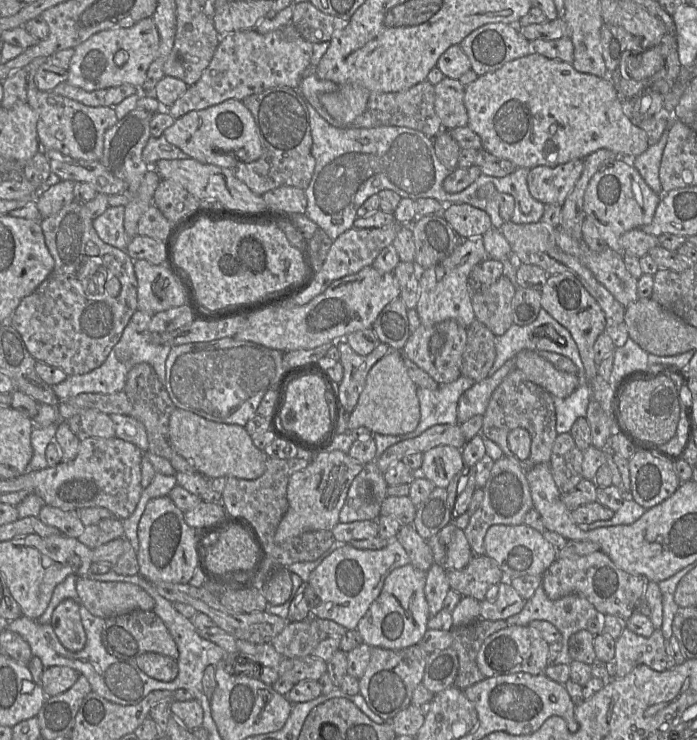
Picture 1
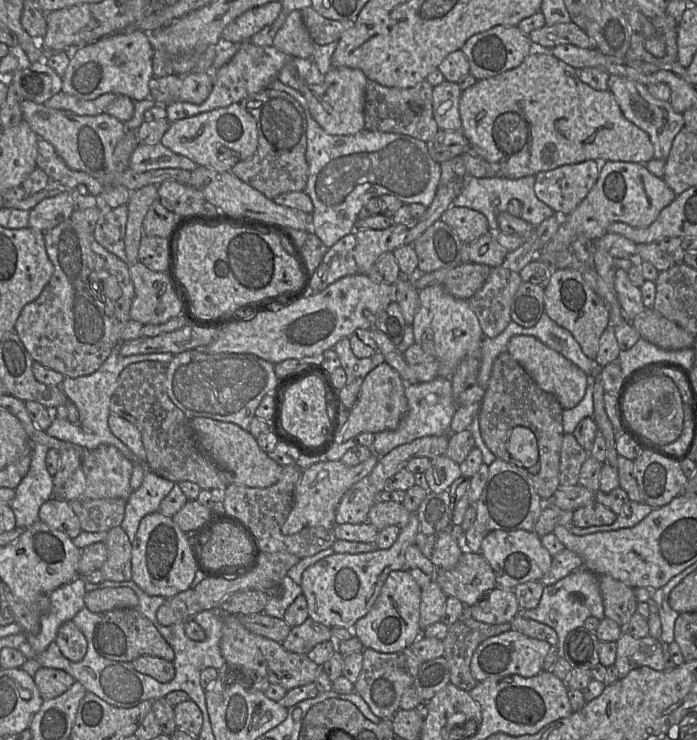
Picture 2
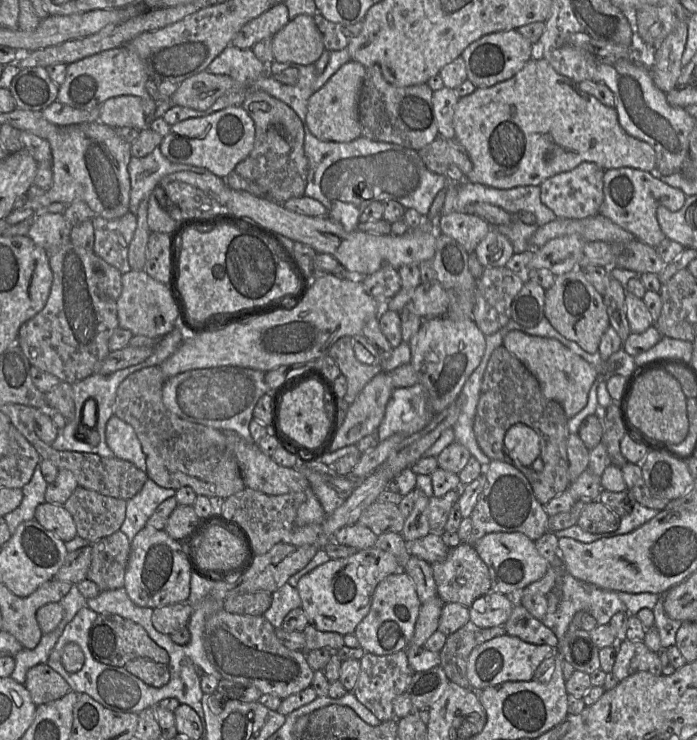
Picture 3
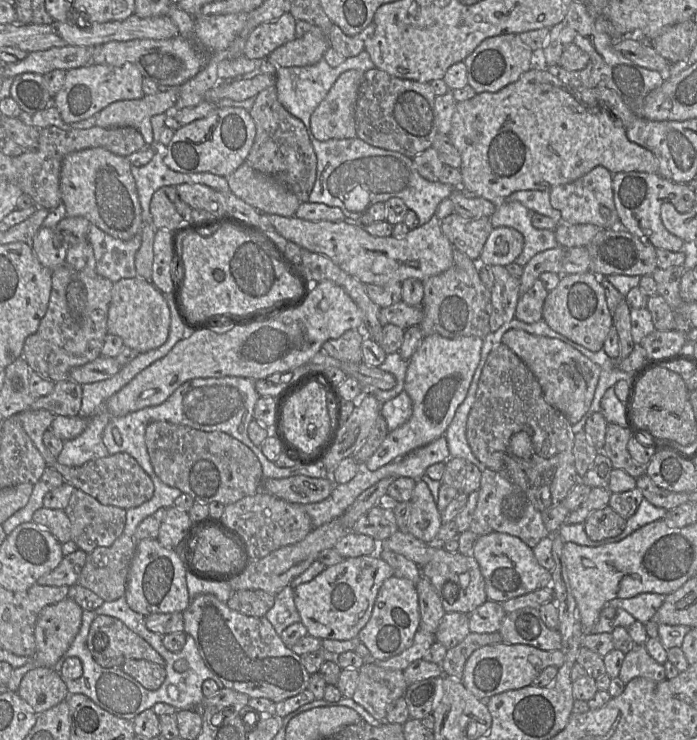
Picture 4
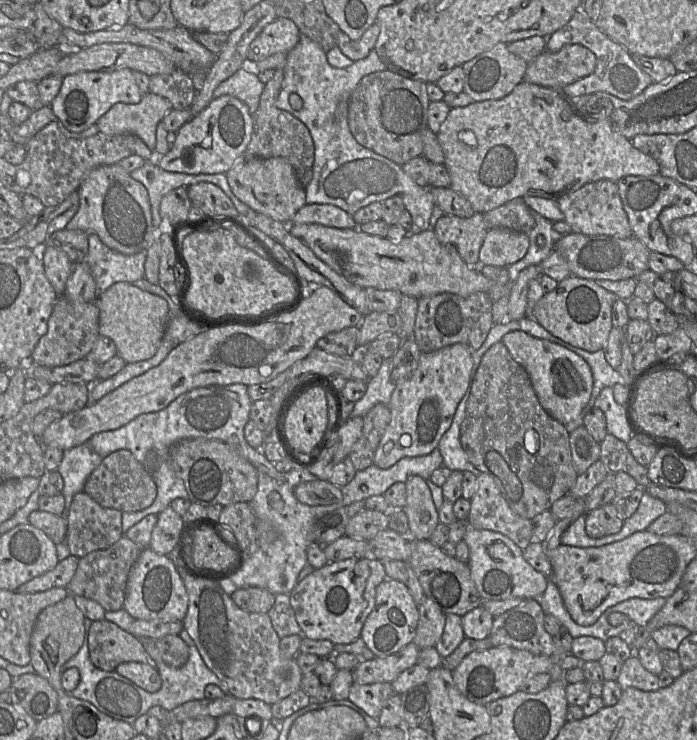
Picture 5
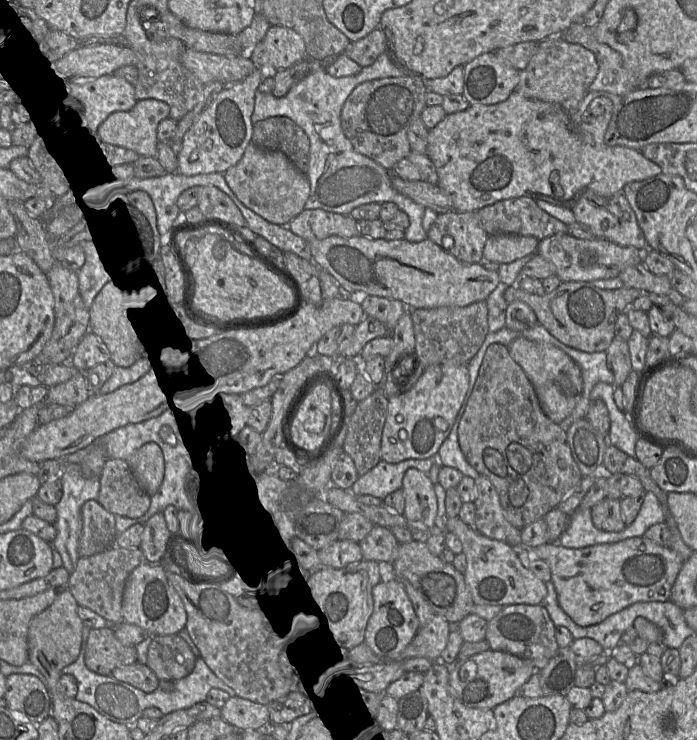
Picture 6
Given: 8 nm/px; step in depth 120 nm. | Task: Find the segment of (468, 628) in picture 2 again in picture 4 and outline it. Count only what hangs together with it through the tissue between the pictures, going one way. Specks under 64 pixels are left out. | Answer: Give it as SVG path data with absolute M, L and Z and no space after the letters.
M499 631L481 634L470 632L462 642L447 650L441 663L443 674L454 679L462 679L465 663L475 650L501 642L503 640Z

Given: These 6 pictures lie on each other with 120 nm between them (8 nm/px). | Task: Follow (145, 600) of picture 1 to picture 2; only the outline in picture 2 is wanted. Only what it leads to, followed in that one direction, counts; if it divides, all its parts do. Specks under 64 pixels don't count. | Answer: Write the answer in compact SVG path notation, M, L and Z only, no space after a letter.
M128 587L103 588L88 591L84 603L91 612L102 614L117 608L136 608L139 599Z

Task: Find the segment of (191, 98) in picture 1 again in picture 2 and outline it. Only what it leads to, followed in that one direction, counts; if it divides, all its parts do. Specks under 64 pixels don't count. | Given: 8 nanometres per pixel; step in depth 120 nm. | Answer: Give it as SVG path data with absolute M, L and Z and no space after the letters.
M246 41L239 45L236 54L228 63L217 70L212 70L213 88L203 103L172 102L166 106L167 119L172 123L202 112L227 107L233 103L239 103L244 98L252 96L264 89L269 89L270 83L274 79L277 79L279 71L291 58L296 57L292 57L278 50L273 45L258 46L251 41Z

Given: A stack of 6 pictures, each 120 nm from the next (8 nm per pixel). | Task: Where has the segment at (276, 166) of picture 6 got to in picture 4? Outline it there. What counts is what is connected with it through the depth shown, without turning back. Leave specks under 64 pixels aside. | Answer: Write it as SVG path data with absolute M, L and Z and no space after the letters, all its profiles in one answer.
M243 163L227 178L230 190L241 200L265 214L295 216L301 204L283 183Z

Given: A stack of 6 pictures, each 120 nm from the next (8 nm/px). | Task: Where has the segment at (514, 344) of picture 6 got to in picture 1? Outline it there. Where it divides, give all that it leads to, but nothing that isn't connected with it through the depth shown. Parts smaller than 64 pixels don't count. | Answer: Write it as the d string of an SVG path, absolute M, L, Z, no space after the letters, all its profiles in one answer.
M522 350L514 359L516 368L521 370L528 380L544 388L553 397L566 398L579 386L576 374L557 370L535 351Z

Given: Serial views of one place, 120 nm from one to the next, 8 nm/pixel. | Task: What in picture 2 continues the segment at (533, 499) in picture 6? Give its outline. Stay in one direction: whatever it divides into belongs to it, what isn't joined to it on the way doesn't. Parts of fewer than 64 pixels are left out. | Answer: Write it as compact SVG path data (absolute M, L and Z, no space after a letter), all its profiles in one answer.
M507 351L495 358L479 411L482 439L496 458L511 464L507 451L507 432L516 426L523 426L534 433L539 451L539 471L532 474L529 468L517 468L528 476L530 484L544 502L548 501L560 486L560 451L564 436L562 411L557 398L540 389Z

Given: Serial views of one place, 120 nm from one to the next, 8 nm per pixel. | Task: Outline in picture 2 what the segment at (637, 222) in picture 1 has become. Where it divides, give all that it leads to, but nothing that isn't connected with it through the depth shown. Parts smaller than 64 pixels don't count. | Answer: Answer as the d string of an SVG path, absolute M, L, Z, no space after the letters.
M607 161L601 163L599 178L588 195L561 224L553 238L546 244L548 251L572 249L579 236L596 241L605 234L611 223L621 222L634 228L650 226L660 212L677 197L663 178L653 175L644 164Z

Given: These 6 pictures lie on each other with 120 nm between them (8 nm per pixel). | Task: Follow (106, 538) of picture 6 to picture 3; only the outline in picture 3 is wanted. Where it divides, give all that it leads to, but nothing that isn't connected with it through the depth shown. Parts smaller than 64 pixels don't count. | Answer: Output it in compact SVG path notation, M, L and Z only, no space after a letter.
M77 486L63 506L74 520L77 535L93 544L120 530L127 500Z

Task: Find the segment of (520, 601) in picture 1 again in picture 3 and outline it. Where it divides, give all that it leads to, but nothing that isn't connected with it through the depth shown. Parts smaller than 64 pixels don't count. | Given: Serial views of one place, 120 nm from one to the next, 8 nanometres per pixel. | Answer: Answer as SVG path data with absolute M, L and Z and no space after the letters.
M490 592L469 608L470 621L480 628L504 626L516 604L515 598Z

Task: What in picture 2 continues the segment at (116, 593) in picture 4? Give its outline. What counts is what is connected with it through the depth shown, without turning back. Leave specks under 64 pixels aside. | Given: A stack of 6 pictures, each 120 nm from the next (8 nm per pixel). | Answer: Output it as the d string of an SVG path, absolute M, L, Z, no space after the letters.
M114 527L107 532L104 541L108 556L101 567L105 580L116 582L132 580L132 543L126 532L120 527Z

